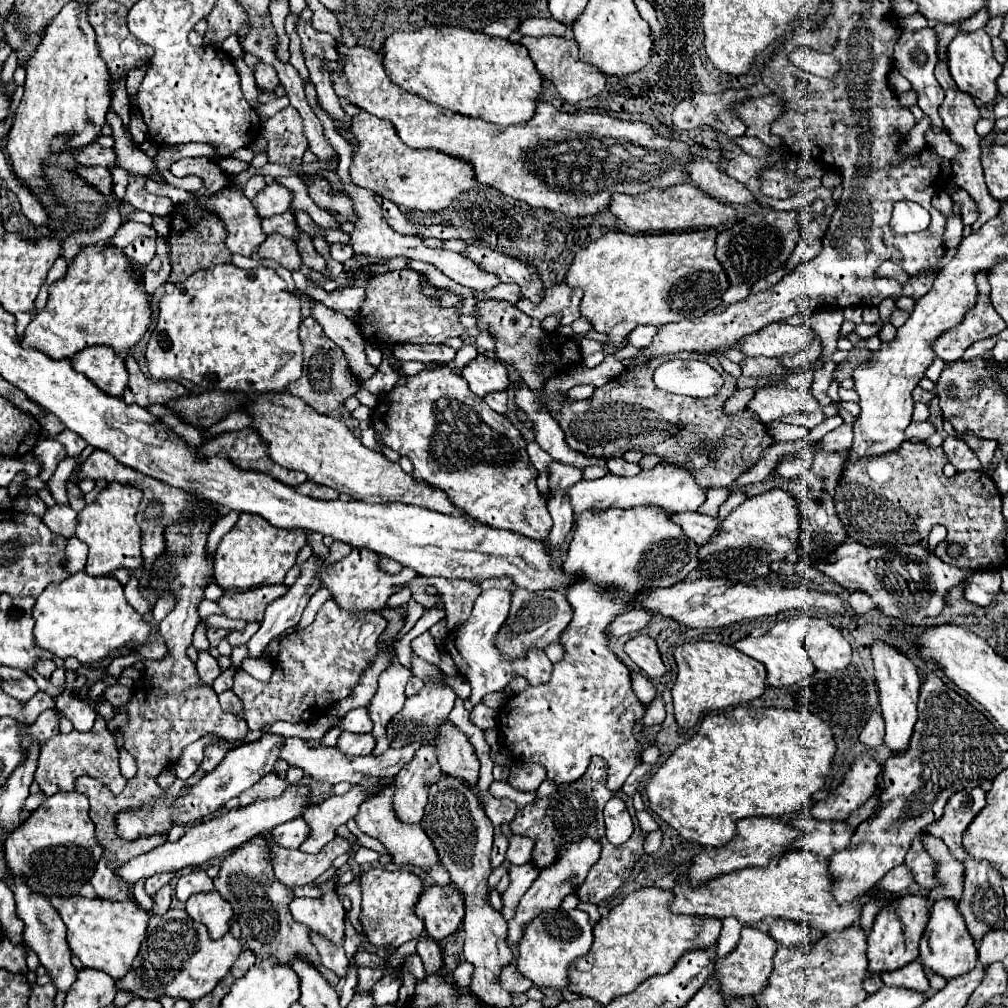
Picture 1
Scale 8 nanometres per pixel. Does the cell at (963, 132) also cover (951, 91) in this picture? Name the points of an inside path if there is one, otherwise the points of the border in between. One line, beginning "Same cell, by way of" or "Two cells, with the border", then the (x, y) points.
Same cell, by way of (950, 123)

